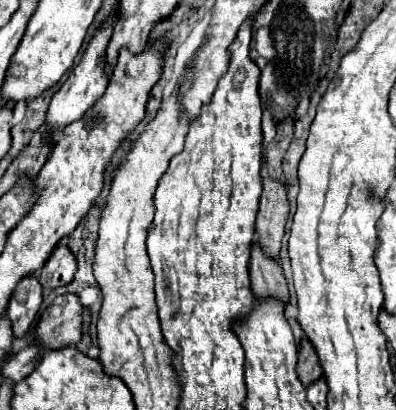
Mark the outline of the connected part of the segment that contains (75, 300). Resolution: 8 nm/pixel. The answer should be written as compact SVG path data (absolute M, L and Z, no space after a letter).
M64 294L48 306L36 326L36 336L46 348L62 348L76 344L82 336L84 306L78 294Z

